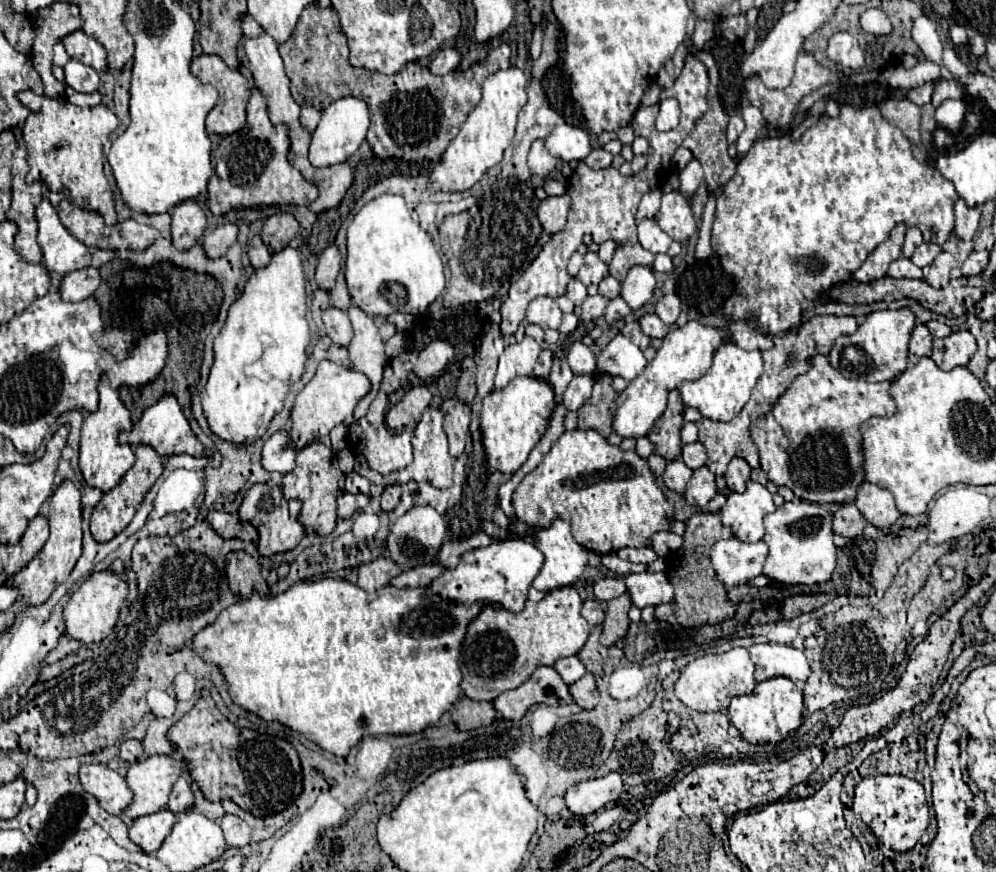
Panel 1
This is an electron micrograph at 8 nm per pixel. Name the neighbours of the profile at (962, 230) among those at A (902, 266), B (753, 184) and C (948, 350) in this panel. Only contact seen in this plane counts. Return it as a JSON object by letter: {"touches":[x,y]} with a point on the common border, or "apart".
{"A":"apart","B":{"touches":[953,215]},"C":"apart"}

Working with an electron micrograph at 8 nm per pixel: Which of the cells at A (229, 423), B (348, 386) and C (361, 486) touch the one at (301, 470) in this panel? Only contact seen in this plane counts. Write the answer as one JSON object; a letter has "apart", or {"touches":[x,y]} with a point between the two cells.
{"A":"apart","B":{"touches":[308,443]},"C":{"touches":[344,483]}}

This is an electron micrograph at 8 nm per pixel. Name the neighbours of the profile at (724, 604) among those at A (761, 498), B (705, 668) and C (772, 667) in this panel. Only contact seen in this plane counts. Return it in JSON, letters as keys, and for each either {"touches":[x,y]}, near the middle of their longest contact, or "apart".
{"A":{"touches":[726,526]},"B":"apart","C":"apart"}

